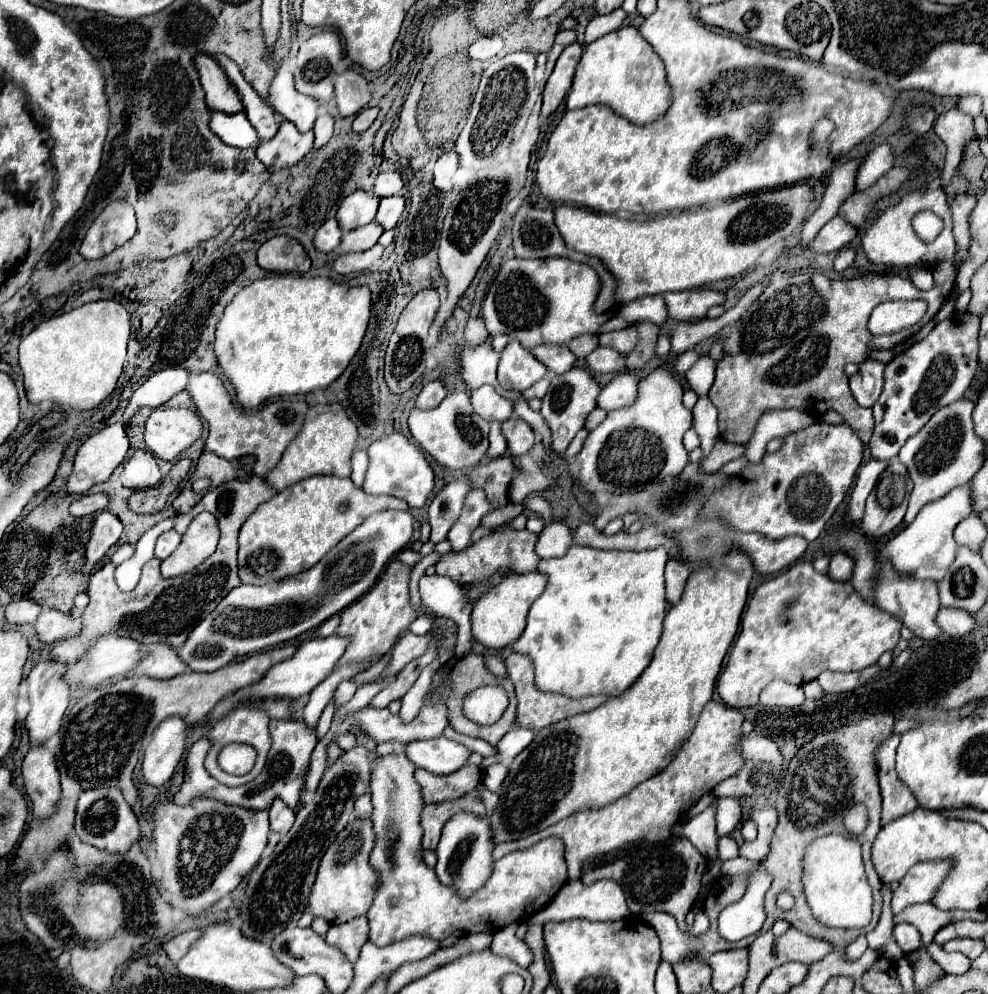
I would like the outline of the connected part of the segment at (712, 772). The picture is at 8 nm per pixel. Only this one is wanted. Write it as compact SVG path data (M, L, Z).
M709 701L697 721L693 735L683 743L681 751L665 767L665 771L643 781L631 793L627 793L625 797L617 799L615 803L603 809L575 813L523 841L495 845L493 861L501 859L513 849L525 849L541 841L543 837L555 835L555 837L561 837L567 845L569 879L579 879L583 863L593 857L599 857L603 853L609 853L613 849L619 849L627 843L635 843L641 839L645 841L669 839L673 825L685 815L685 811L691 805L695 805L705 793L711 793L713 787L721 783L725 777L733 777L743 769L743 755L739 751L739 741L743 737L741 733L743 721L745 717L739 709L727 707L725 703L719 703L719 701Z

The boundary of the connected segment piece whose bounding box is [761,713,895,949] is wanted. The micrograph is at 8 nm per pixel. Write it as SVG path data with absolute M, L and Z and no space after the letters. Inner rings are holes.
M877 713L877 715L871 715L871 717L865 717L865 719L861 719L861 721L859 721L859 723L855 723L855 725L849 725L849 727L841 727L841 729L837 729L837 731L831 731L831 733L825 733L825 735L819 735L819 737L815 737L815 739L813 739L813 741L811 741L811 743L805 743L805 745L803 745L803 747L801 747L801 749L799 749L799 751L797 751L797 755L795 755L795 757L793 757L793 759L791 759L791 763L789 763L789 769L787 769L787 777L785 777L785 781L783 781L783 785L781 785L781 789L779 789L779 795L777 795L777 809L779 809L779 825L777 825L777 829L775 829L775 835L773 835L773 841L771 841L771 851L769 851L769 855L767 855L767 857L765 857L765 859L763 859L763 863L761 863L761 865L763 865L763 869L765 869L765 871L769 871L769 873L771 873L771 875L773 875L773 883L771 883L771 887L769 887L769 891L767 891L767 895L765 895L765 913L767 913L767 919L765 919L765 923L763 923L763 929L771 929L771 925L773 925L773 923L775 923L775 919L785 919L785 921L789 921L789 923L791 923L791 927L795 927L795 929L813 929L813 931L837 931L837 933L823 933L823 939L825 939L825 941L831 941L831 945L833 945L833 947L835 947L835 949L843 949L843 947L847 947L847 945L849 945L849 943L851 943L851 941L855 941L855 939L857 939L857 937L859 937L859 935L865 935L865 933L869 933L869 931L871 931L871 929L875 929L875 925L877 925L877 921L879 921L879 915L881 915L881 905L883 905L883 899L881 899L881 893L879 893L879 889L881 889L881 881L879 881L879 875L877 875L877 873L875 873L875 867L873 867L873 865L871 865L871 857L869 857L869 851L871 851L871 845L873 845L873 839L875 839L875 835L877 835L877 833L879 833L879 829L881 829L881 793L879 793L879 781L877 781L877 773L875 773L875 761L873 761L873 751L875 751L875 749L877 749L877 745L879 745L879 741L885 741L885 739L887 739L887 737L889 737L889 735L891 735L891 729L893 729L893 723L895 723L895 719L893 719L893 715L889 715L889 713ZM855 803L865 803L865 805L867 805L867 809L869 809L869 827L867 827L867 831L865 831L865 833L863 833L863 835L861 835L861 837L859 837L859 841L861 841L861 845L863 845L863 861L865 861L865 871L867 871L867 877L869 877L869 885L871 885L871 889L873 889L873 891L875 891L875 907L873 907L873 919L871 919L871 923L869 923L869 931L843 931L843 929L829 929L829 927L825 927L825 925L819 925L819 921L815 921L815 917L813 917L813 915L811 915L811 909L809 909L809 905L807 905L807 899L805 899L805 893L803 893L803 883L801 883L801 875L803 875L803 857L805 857L805 849L807 849L807 845L809 845L809 843L813 843L813 841L815 841L815 839L817 839L817 837L821 837L821 835L829 835L829 833L835 833L835 831L837 831L837 829L839 829L839 825L841 825L841 819L843 819L843 813L845 813L845 809L849 809L849 807L851 807L851 805L855 805ZM781 891L789 891L789 893L791 893L791 895L793 895L793 897L795 897L795 905L793 905L793 909L791 909L791 911L781 911L781 909L777 909L777 907L775 907L775 901L777 901L777 895L779 895L779 893L781 893Z

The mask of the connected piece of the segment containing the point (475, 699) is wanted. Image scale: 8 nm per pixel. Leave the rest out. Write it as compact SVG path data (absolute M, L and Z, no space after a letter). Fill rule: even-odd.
M471 693L463 703L463 713L467 719L471 719L475 723L491 725L503 715L503 711L507 709L507 703L509 703L509 699L501 699L501 697L485 699L485 695Z

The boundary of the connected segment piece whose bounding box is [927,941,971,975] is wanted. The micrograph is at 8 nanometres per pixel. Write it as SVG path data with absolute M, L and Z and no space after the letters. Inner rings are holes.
M934 941L927 946L927 951L945 973L961 975L970 969L971 962L964 954L960 952L947 953Z

